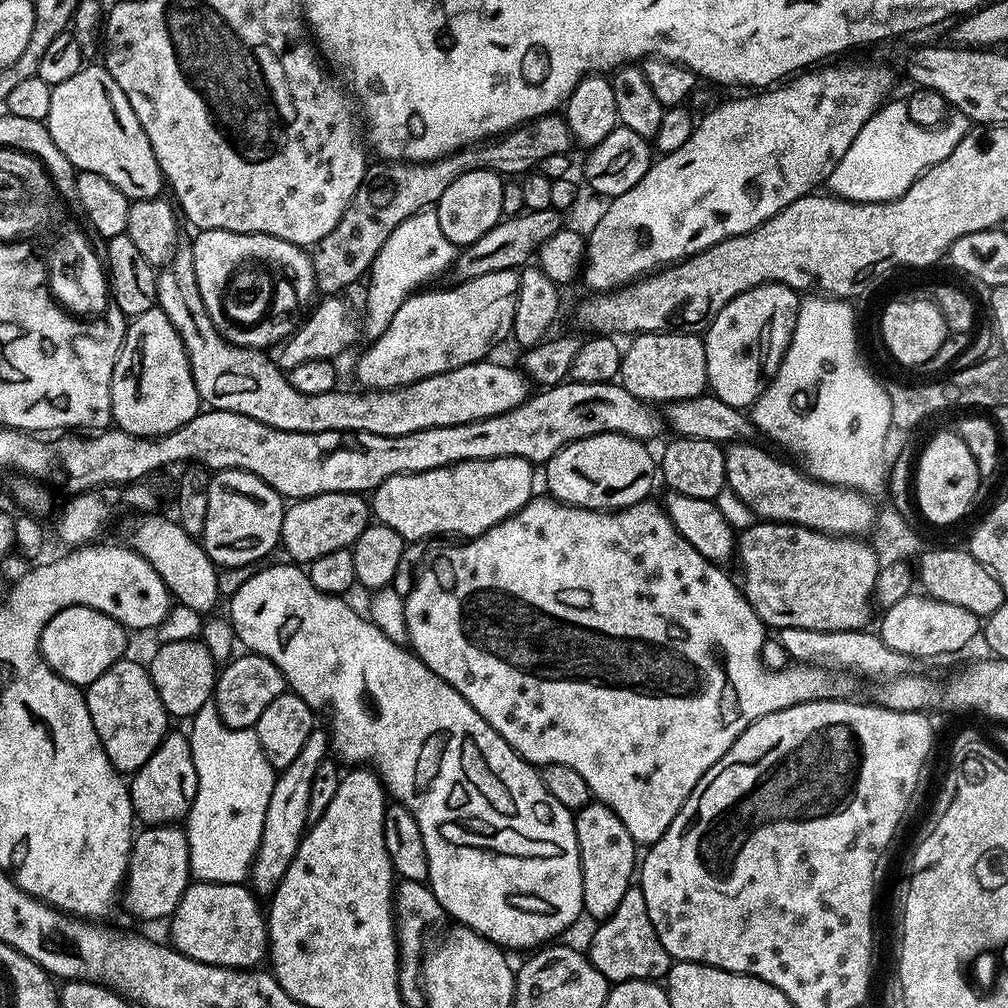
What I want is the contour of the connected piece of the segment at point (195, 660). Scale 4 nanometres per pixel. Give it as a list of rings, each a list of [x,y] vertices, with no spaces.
[[[199,639],[161,644],[150,671],[154,690],[158,690],[158,698],[162,698],[162,706],[172,718],[191,718],[198,710],[202,710],[204,704],[213,699],[216,691],[218,665],[211,650]]]

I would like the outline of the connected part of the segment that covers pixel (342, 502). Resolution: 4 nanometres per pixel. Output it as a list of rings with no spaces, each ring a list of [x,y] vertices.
[[[327,492],[307,496],[305,500],[293,500],[285,507],[280,544],[288,551],[289,561],[307,566],[326,554],[334,554],[334,550],[351,549],[369,523],[370,504],[361,493]]]

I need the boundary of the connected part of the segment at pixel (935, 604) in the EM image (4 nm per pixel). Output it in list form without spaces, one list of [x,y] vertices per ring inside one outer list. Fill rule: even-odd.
[[[910,594],[894,602],[894,606],[883,609],[878,634],[890,650],[906,654],[913,658],[919,656],[948,656],[951,652],[960,652],[972,639],[982,632],[981,617],[970,614],[963,606],[954,606],[950,602],[935,600],[927,594]]]

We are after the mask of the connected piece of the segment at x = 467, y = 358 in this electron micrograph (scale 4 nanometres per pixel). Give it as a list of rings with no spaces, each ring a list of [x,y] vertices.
[[[497,270],[481,277],[461,279],[457,288],[436,288],[420,290],[406,298],[398,306],[398,314],[390,318],[390,326],[382,330],[377,340],[371,341],[368,349],[360,356],[356,364],[356,380],[361,389],[397,388],[458,366],[473,364],[485,359],[488,352],[499,340],[508,340],[514,322],[514,306],[518,302],[519,275],[513,270]]]

